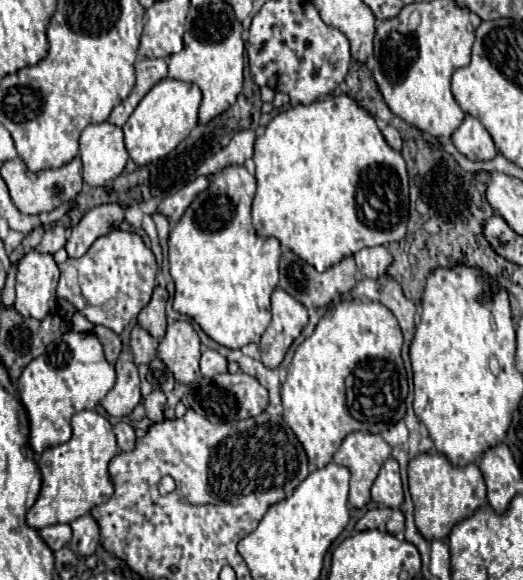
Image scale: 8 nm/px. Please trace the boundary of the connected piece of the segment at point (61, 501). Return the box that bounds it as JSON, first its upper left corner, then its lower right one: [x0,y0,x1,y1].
[26,410,118,530]

